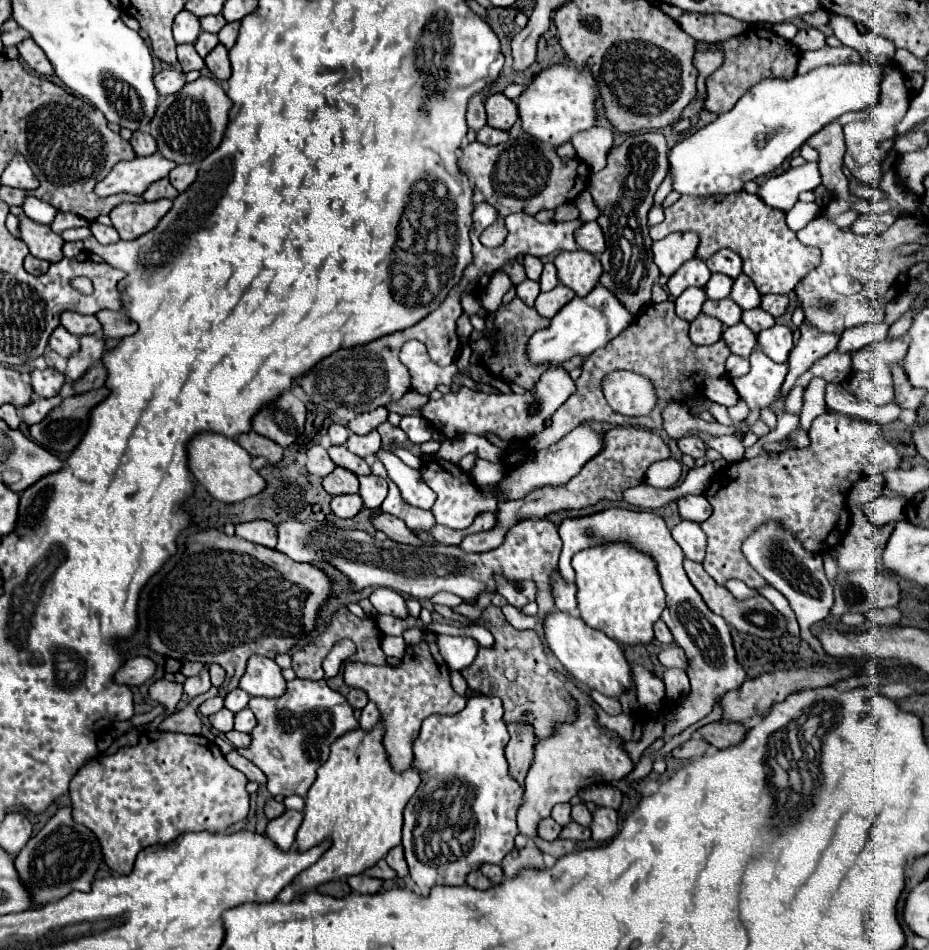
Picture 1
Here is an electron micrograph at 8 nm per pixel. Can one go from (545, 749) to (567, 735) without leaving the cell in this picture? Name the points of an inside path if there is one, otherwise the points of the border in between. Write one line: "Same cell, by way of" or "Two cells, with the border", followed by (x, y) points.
Same cell, by way of (557, 746)

